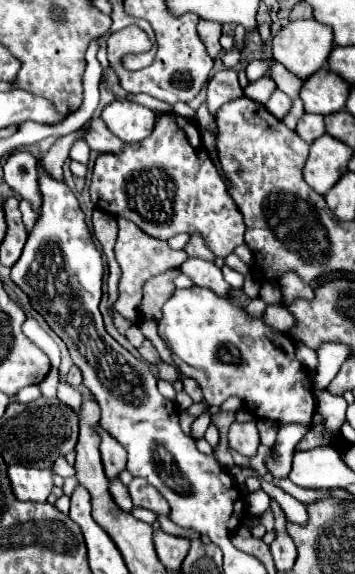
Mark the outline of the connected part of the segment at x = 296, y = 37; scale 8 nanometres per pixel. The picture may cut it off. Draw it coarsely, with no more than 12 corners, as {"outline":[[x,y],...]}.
{"outline":[[290,21],[270,43],[272,55],[300,79],[326,65],[332,29]]}

